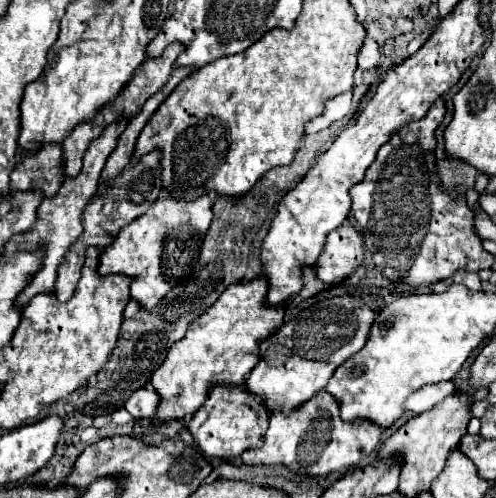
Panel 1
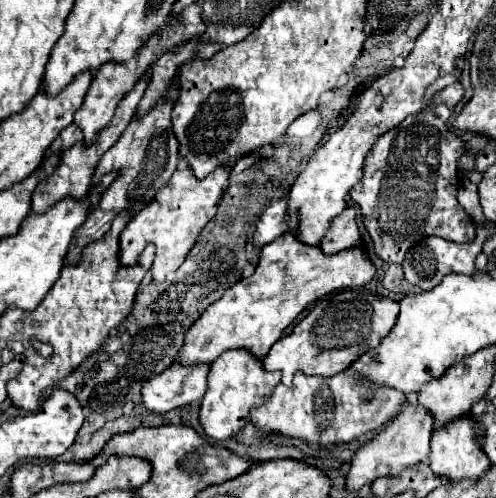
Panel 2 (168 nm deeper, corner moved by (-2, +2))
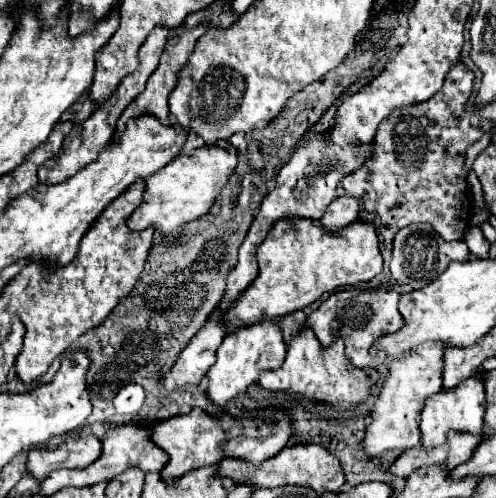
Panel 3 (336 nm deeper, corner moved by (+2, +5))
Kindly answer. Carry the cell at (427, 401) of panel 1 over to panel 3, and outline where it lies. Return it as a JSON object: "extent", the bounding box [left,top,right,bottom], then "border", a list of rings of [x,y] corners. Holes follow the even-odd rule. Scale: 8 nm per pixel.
{"extent":[256,329,380,413],"border":[[[302,329],[298,335],[290,339],[284,365],[276,369],[276,373],[262,373],[256,385],[260,391],[298,393],[306,401],[326,403],[344,413],[372,395],[378,377],[380,373],[376,369],[354,369],[348,365],[348,359],[344,357],[344,343],[340,339],[336,339],[332,347],[322,349],[316,335],[310,329]]]}

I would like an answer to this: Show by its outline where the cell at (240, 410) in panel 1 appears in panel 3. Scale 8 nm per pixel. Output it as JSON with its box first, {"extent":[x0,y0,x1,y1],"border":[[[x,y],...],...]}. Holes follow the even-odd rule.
{"extent":[208,321,286,409],"border":[[[262,321],[262,325],[250,325],[248,329],[240,329],[236,333],[230,333],[224,337],[222,345],[216,353],[216,363],[208,369],[208,399],[220,407],[226,409],[226,405],[238,397],[244,395],[246,389],[260,377],[262,371],[274,371],[284,363],[286,343],[282,341],[282,333],[278,323]]]}

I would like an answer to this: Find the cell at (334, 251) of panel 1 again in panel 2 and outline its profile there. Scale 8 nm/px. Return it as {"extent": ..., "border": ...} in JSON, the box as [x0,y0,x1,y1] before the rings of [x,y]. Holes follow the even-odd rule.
{"extent":[320,206,360,252],"border":[[[346,206],[340,216],[332,218],[328,232],[320,244],[322,252],[340,252],[348,248],[360,246],[360,232],[356,226],[356,210],[354,206]]]}

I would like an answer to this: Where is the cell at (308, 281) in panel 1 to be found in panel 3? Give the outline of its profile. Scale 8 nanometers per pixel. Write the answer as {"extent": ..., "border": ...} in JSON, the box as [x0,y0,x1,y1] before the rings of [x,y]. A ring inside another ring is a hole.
{"extent":[222,219,382,333],"border":[[[280,219],[258,247],[258,267],[256,281],[224,311],[222,323],[228,333],[262,321],[278,321],[282,315],[304,309],[338,287],[370,281],[382,271],[382,255],[372,223],[356,221],[338,233],[328,233],[320,229],[318,221]]]}

